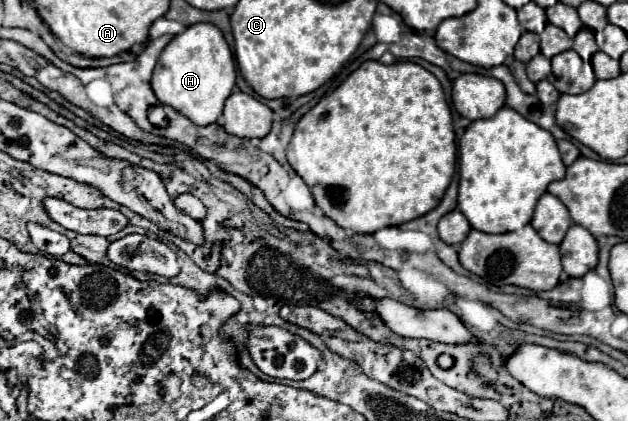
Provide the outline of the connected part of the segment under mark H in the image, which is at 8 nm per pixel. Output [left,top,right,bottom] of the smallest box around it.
[152,23,236,127]

